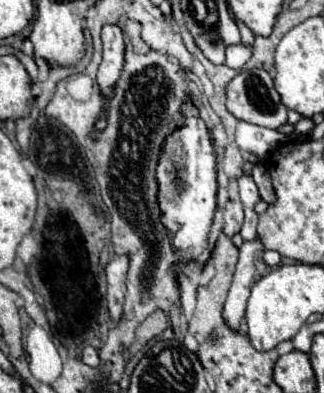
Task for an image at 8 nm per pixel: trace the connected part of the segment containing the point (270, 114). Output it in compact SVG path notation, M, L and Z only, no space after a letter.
M242 70L236 78L232 78L232 82L226 88L226 108L232 116L236 116L238 120L250 122L250 124L258 124L264 128L280 128L282 124L286 124L286 106L282 106L280 96L274 90L272 84L272 76L266 70Z

